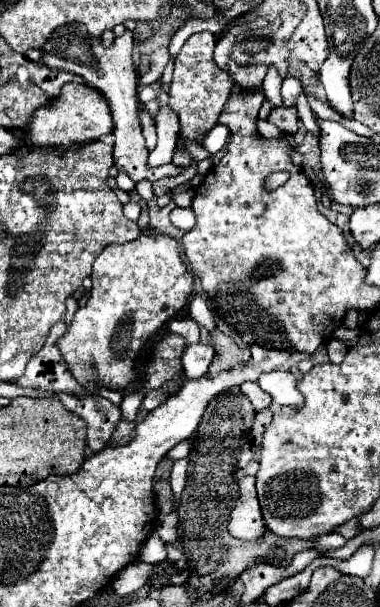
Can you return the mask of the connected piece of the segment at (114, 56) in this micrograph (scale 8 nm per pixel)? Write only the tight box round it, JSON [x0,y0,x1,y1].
[41,25,183,183]

